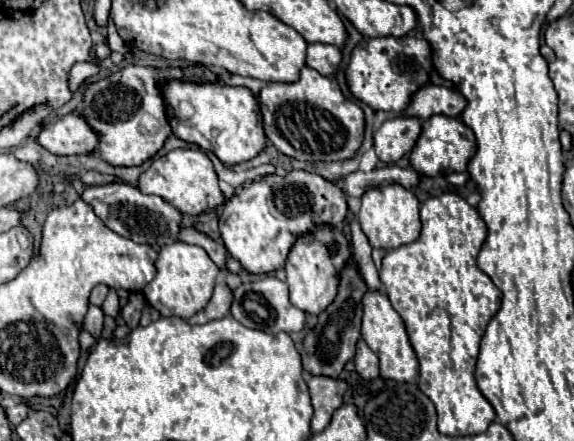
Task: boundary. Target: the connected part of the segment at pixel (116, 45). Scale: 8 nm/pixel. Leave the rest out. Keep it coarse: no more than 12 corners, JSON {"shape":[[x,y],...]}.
{"shape":[[108,23],[106,43],[110,51],[126,53],[128,47],[116,33],[116,27]]}

